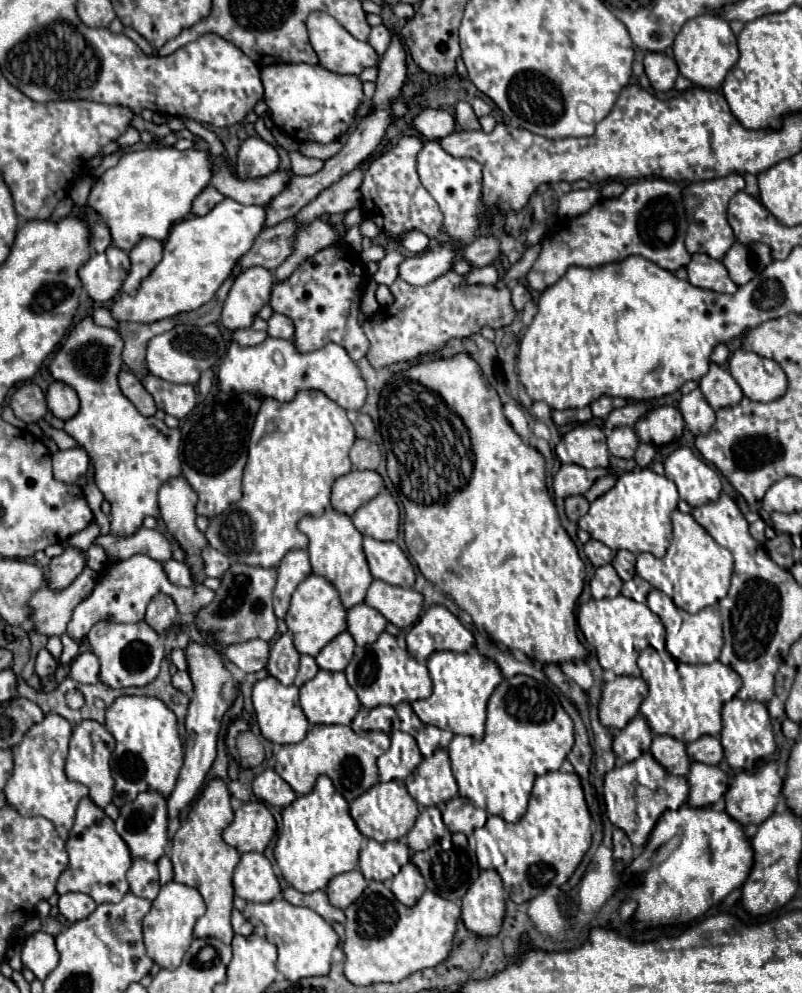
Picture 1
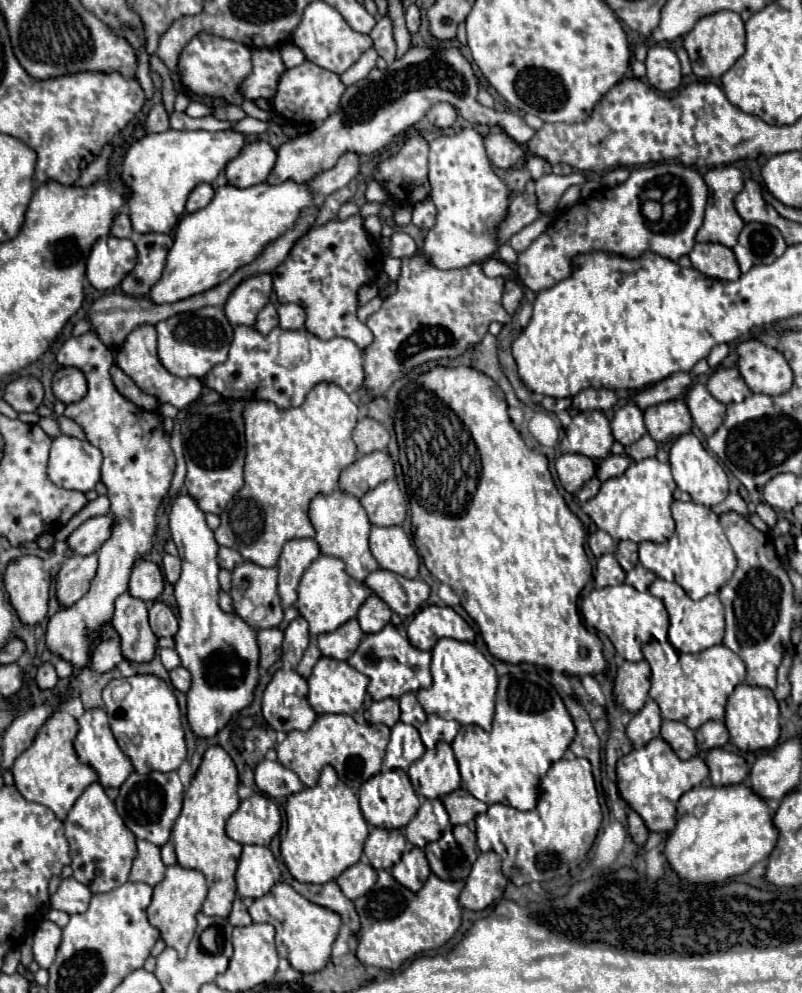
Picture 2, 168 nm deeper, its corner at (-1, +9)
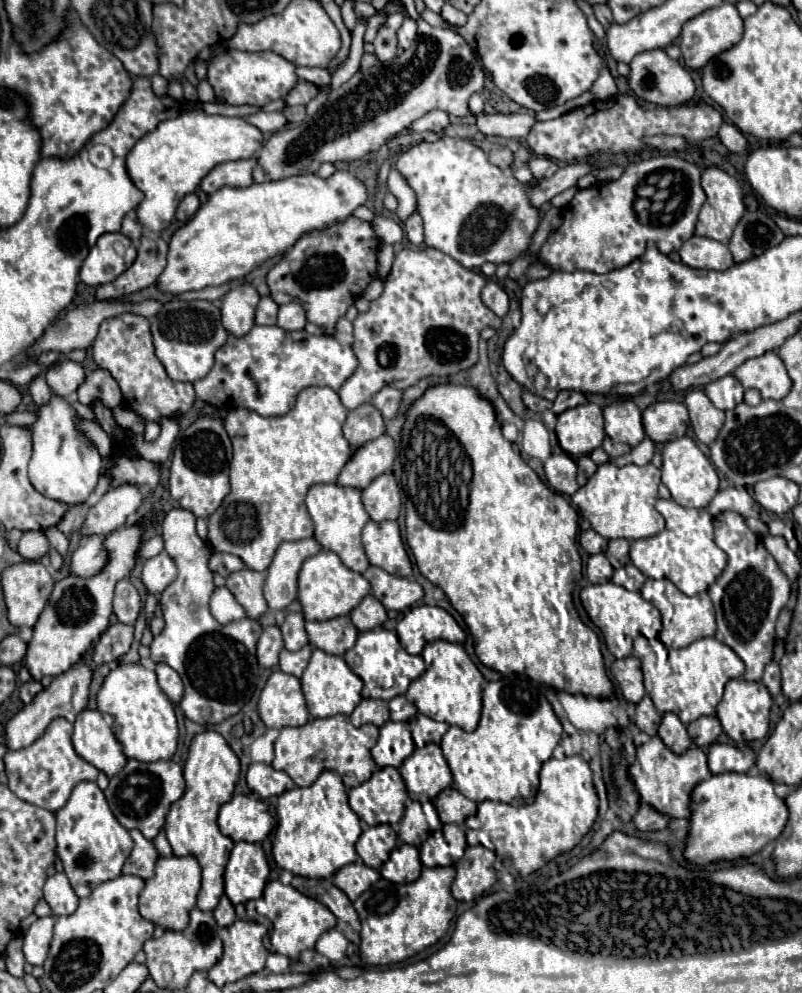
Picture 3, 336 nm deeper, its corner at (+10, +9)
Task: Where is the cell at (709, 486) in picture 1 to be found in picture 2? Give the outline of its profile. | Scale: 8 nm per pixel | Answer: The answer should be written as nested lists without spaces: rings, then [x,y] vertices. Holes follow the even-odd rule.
[[[690,432],[682,434],[672,444],[672,448],[670,448],[670,466],[672,466],[672,474],[674,474],[676,486],[680,490],[688,492],[696,504],[714,506],[714,504],[720,504],[728,496],[728,478],[726,478],[726,472],[716,462],[716,458],[712,458],[704,450],[702,442],[694,434],[690,434]]]

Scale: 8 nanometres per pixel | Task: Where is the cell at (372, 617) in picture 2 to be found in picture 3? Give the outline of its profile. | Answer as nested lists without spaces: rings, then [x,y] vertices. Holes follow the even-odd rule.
[[[365,596],[363,602],[351,612],[351,620],[353,624],[357,626],[359,632],[365,632],[365,630],[373,630],[377,626],[381,626],[385,620],[387,620],[387,610],[385,606],[373,596]]]

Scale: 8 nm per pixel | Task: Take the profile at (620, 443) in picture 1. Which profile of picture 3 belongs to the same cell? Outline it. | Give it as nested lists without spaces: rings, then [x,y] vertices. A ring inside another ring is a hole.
[[[631,400],[605,406],[603,418],[605,418],[605,432],[615,442],[637,446],[645,438],[641,410]]]

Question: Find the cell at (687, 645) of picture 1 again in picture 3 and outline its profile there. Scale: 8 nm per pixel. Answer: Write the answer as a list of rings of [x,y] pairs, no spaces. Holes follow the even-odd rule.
[[[649,578],[645,582],[645,586],[641,588],[641,596],[647,602],[651,602],[653,606],[657,606],[657,610],[659,610],[662,619],[662,631],[659,634],[659,640],[667,648],[685,648],[699,638],[707,638],[707,636],[715,634],[715,610],[713,610],[713,604],[711,604],[707,592],[687,596],[668,579],[653,580]]]

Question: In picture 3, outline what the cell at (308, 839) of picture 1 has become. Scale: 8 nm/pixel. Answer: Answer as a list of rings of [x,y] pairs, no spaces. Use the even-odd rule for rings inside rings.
[[[325,770],[311,786],[307,788],[293,788],[287,790],[279,796],[277,804],[277,832],[273,840],[273,858],[279,868],[293,872],[295,876],[303,878],[329,878],[333,876],[339,868],[351,864],[357,860],[355,852],[355,842],[361,834],[361,820],[359,816],[351,810],[347,802],[347,790],[339,778],[339,774]]]

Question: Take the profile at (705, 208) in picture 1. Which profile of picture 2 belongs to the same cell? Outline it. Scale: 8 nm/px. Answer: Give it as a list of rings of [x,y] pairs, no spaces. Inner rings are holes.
[[[722,166],[722,168],[710,168],[704,174],[704,182],[708,186],[708,204],[704,212],[704,224],[696,234],[696,242],[714,242],[714,244],[724,244],[732,248],[738,242],[740,230],[744,228],[744,220],[734,210],[734,196],[742,190],[744,176],[734,166]]]

